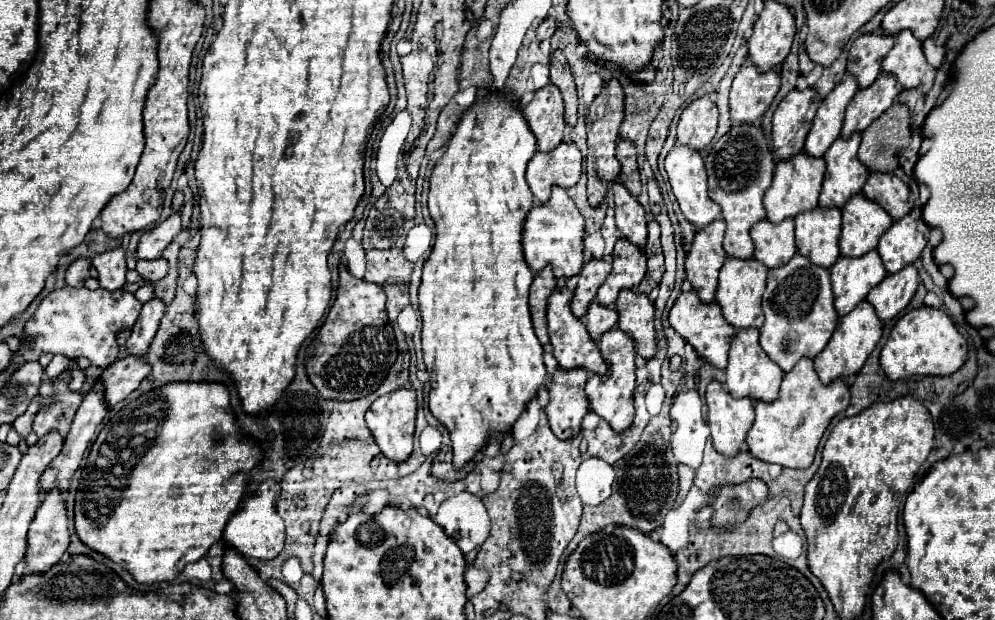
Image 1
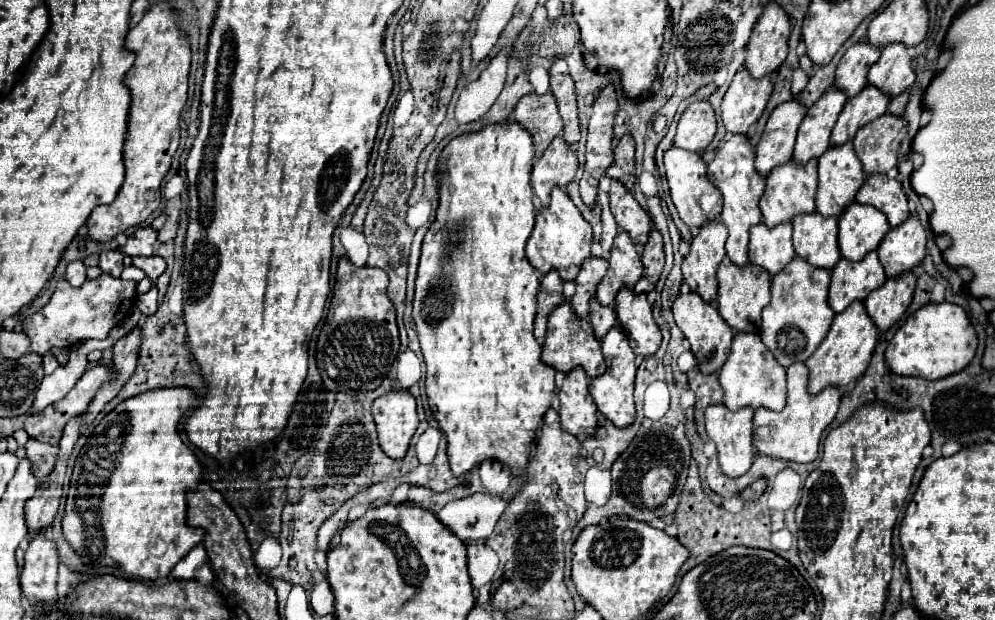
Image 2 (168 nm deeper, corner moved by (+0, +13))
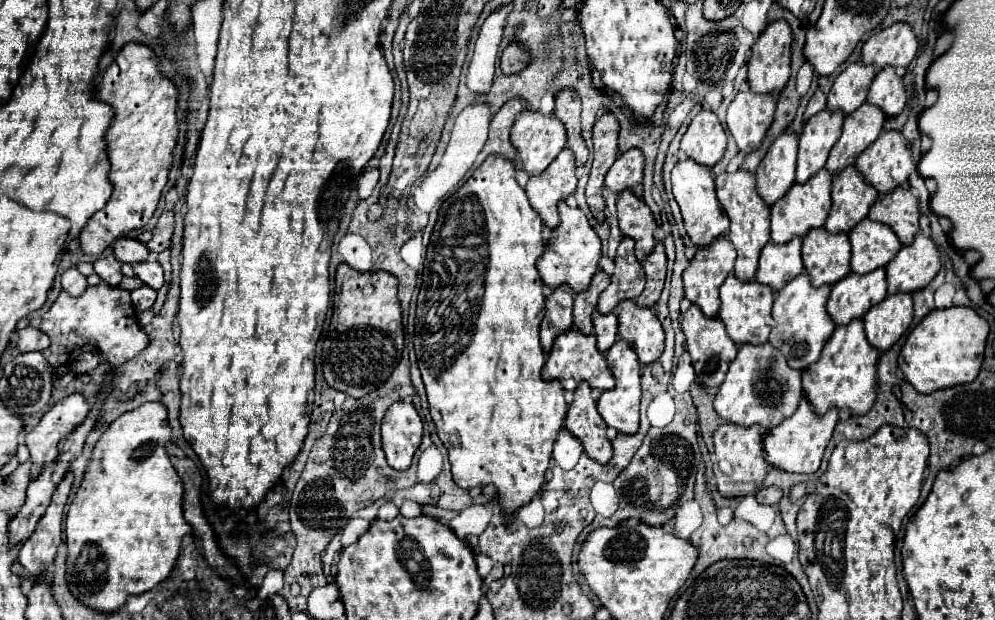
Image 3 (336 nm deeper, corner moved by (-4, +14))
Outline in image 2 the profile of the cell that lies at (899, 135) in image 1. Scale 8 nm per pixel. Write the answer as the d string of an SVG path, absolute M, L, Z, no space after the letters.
M882 115L878 119L874 119L872 123L864 125L856 137L854 137L854 151L858 155L858 159L862 161L864 173L866 175L874 175L874 173L888 173L892 167L898 165L898 151L900 151L900 143L906 139L906 121L902 117L896 115Z

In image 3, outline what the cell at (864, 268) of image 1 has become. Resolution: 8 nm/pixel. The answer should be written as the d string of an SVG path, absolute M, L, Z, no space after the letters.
M884 268L868 274L850 272L832 286L828 298L828 314L836 324L848 324L852 318L862 318L874 304L888 296Z

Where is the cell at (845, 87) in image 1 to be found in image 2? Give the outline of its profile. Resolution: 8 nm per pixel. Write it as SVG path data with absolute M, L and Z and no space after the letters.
M830 87L822 99L818 99L798 127L798 139L794 147L794 161L804 165L810 159L818 159L830 147L830 133L846 103L846 93Z

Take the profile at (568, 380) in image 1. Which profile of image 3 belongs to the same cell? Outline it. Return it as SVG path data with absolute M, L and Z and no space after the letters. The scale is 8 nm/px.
M580 382L580 386L574 390L574 400L568 406L564 426L582 440L590 458L602 464L612 458L612 446L606 438L606 422L596 410L596 400L592 398L592 388L588 382Z

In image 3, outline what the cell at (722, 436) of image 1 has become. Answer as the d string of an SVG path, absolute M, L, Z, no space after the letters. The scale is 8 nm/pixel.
M724 422L714 430L714 476L716 486L722 496L746 496L754 494L768 472L768 462L762 456L762 428L760 426L736 426L732 422Z

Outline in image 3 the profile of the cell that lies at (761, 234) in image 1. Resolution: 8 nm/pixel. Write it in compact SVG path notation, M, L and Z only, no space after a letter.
M792 238L790 242L784 242L784 244L768 242L760 252L756 282L768 284L774 290L780 290L784 282L800 274L804 270L804 264L800 258L800 246L802 246L800 238Z

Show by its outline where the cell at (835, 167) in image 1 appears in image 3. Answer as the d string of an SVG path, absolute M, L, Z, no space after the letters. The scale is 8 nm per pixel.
M846 166L832 174L832 208L824 228L828 232L848 232L868 216L868 206L878 192L864 180L856 166Z

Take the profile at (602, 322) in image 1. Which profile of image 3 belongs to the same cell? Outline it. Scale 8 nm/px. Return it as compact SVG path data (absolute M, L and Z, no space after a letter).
M598 310L594 312L594 336L598 340L598 350L606 352L608 346L618 338L618 318L614 312L610 314L600 314Z

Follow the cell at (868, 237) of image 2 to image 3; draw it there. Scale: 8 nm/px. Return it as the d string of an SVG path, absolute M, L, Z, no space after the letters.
M864 218L860 226L852 228L848 232L848 238L852 244L850 264L852 272L856 274L866 274L886 266L902 246L888 224L874 222L870 218Z

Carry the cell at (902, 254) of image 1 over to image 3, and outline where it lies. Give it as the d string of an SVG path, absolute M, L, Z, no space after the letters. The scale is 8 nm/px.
M916 234L912 244L902 244L892 262L886 264L888 294L916 292L940 270L940 254L926 234Z

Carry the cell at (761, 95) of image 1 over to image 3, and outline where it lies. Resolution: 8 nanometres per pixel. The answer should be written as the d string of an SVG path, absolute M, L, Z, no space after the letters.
M750 88L740 90L728 106L726 124L742 152L752 152L760 146L768 126L774 120L776 100L772 94L756 94Z

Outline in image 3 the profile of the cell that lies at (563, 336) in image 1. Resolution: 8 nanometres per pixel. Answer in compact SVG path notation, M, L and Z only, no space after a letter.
M570 328L564 334L556 336L552 350L546 356L542 374L544 374L544 380L552 380L552 378L560 380L566 390L574 390L580 384L580 380L586 380L590 388L598 388L598 390L610 390L612 386L616 386L604 354L596 348L596 336L584 334L578 328Z

